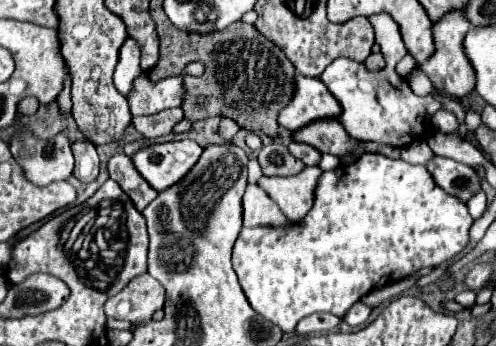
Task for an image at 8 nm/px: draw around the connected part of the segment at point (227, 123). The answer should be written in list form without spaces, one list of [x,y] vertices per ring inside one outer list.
[[[220,119],[220,135],[224,137],[224,141],[232,141],[232,137],[238,133],[238,123],[234,123],[232,119]]]

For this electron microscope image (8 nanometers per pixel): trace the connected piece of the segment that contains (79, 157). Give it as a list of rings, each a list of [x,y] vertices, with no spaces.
[[[88,139],[82,141],[74,141],[72,143],[72,151],[76,157],[76,165],[74,165],[74,177],[78,177],[84,183],[90,183],[98,177],[98,153],[96,153],[96,145]]]

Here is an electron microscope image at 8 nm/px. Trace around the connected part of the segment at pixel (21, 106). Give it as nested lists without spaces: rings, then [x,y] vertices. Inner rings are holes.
[[[24,97],[24,99],[18,103],[18,111],[20,111],[22,115],[34,115],[34,113],[38,111],[38,107],[40,107],[40,103],[38,103],[36,97]]]

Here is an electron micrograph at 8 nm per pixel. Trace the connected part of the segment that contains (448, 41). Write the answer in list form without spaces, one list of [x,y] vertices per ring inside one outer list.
[[[448,13],[448,17],[444,17],[444,21],[438,21],[434,25],[436,53],[420,67],[438,91],[448,93],[456,99],[468,97],[474,91],[474,85],[476,85],[476,75],[474,75],[474,69],[472,69],[472,63],[468,61],[464,45],[462,45],[468,31],[470,31],[470,21],[462,13]]]

